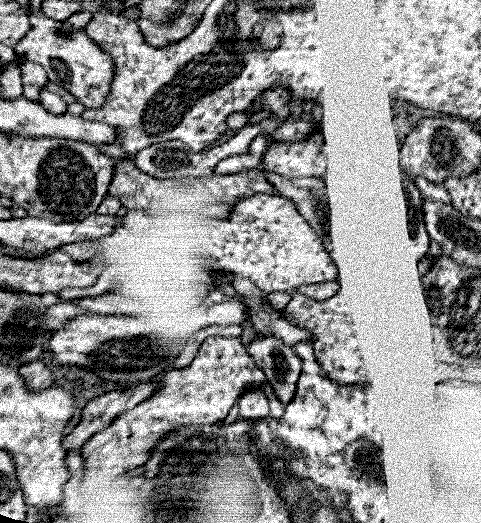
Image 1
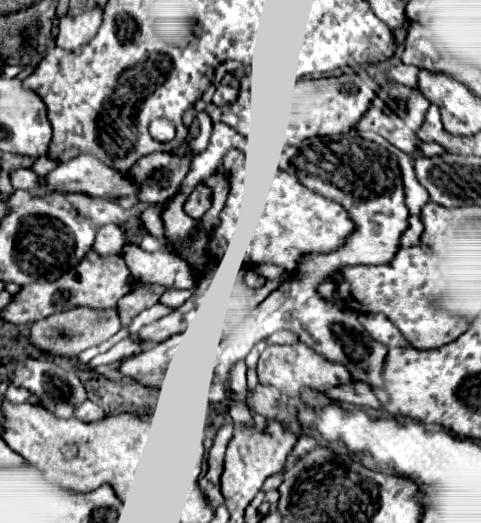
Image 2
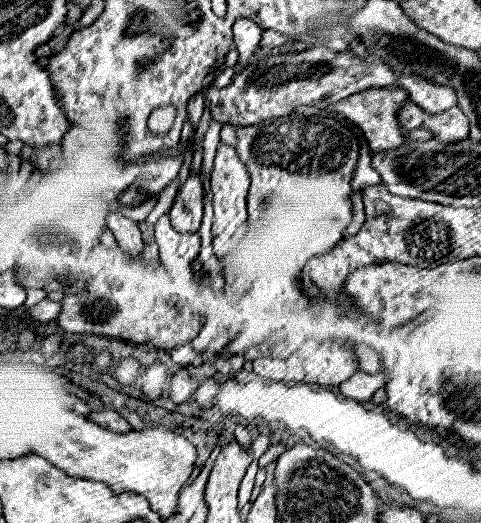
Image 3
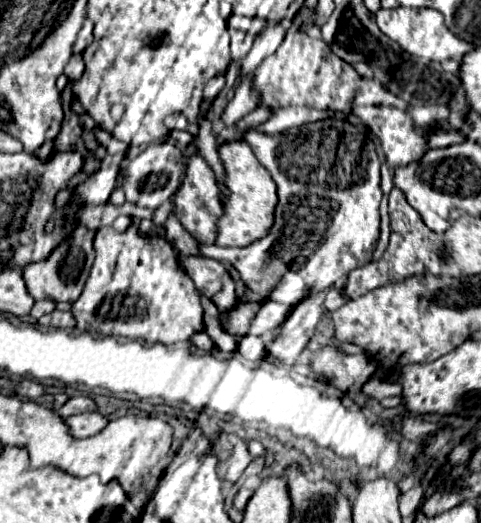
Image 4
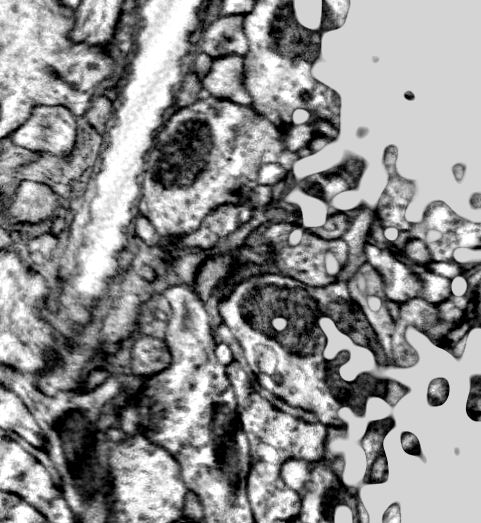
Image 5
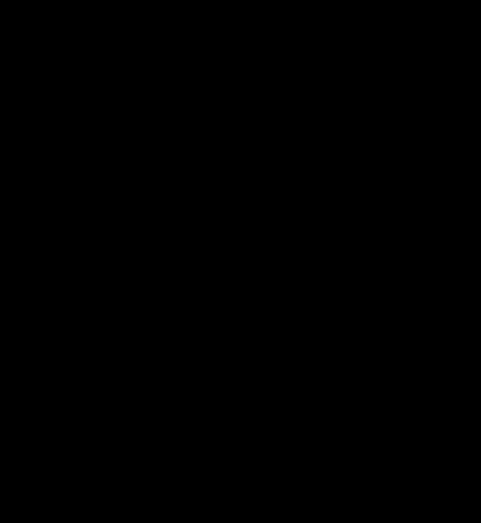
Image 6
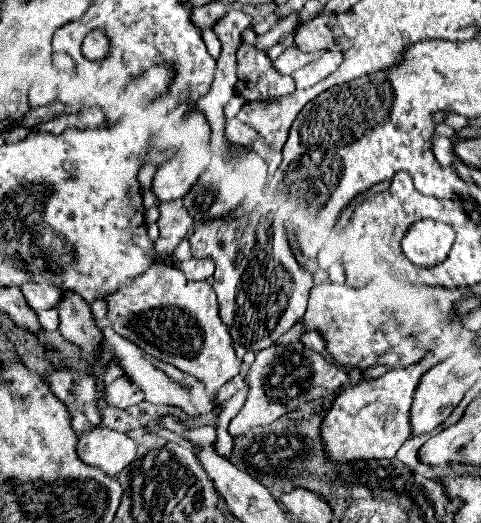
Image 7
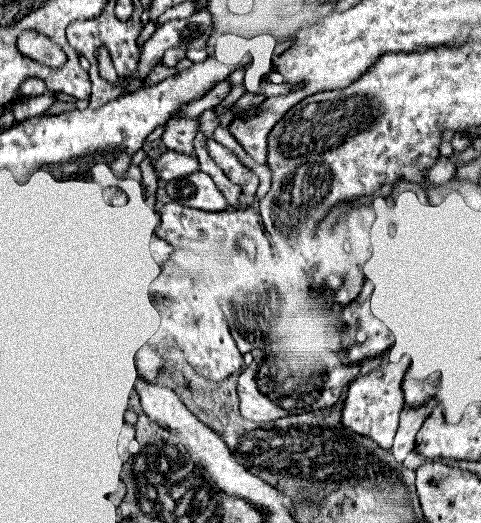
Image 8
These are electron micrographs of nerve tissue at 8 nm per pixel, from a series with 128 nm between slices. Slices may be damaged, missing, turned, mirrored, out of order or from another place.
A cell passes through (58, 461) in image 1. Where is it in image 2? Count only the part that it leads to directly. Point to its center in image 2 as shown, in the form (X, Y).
(79, 456)

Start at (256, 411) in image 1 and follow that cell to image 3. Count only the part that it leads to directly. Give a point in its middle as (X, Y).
(361, 387)

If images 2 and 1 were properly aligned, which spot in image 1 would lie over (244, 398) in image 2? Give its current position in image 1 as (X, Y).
(168, 377)

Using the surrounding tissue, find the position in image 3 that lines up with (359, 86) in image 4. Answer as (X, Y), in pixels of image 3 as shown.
(362, 78)

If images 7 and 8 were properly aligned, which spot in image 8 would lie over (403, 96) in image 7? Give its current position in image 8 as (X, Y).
(399, 108)

